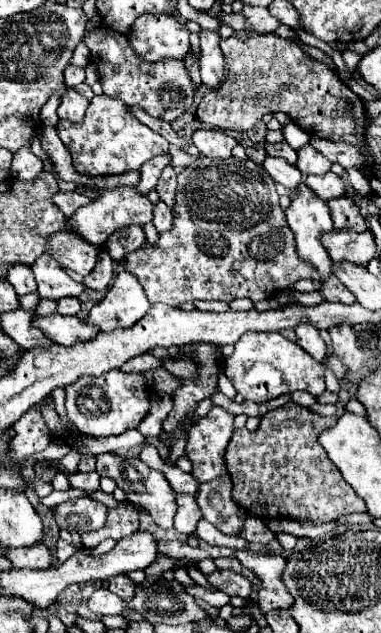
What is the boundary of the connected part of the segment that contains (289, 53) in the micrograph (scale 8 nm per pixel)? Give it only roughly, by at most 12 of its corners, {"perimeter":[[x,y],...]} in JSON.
{"perimeter":[[279,35],[221,39],[227,79],[197,117],[249,131],[283,111],[365,147],[363,101]]}

